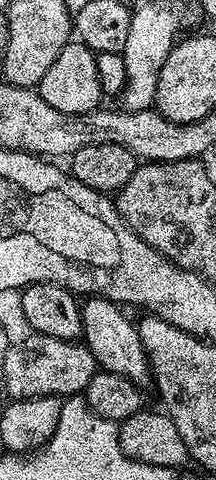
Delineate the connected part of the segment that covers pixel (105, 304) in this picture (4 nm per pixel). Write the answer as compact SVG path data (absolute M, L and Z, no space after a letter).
M89 296L80 307L83 344L88 346L97 366L103 372L122 375L141 387L151 386L152 370L148 368L146 351L142 347L137 322L131 321L123 311L125 312L117 302L110 301L107 297Z

